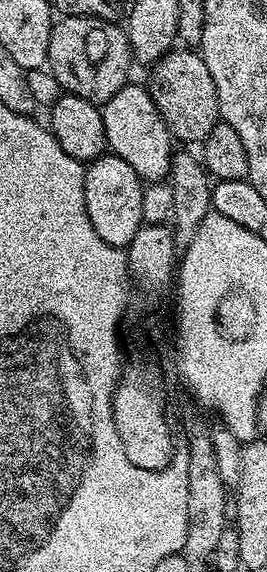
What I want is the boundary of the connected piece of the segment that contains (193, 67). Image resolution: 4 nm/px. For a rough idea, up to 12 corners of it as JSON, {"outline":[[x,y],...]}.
{"outline":[[173,48],[146,88],[177,142],[203,143],[220,120],[199,52]]}

